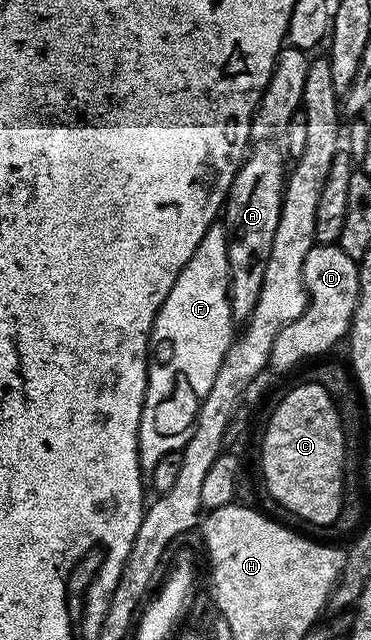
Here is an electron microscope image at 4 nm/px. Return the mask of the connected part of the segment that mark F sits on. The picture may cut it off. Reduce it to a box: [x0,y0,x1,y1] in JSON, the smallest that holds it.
[139,221,232,473]

